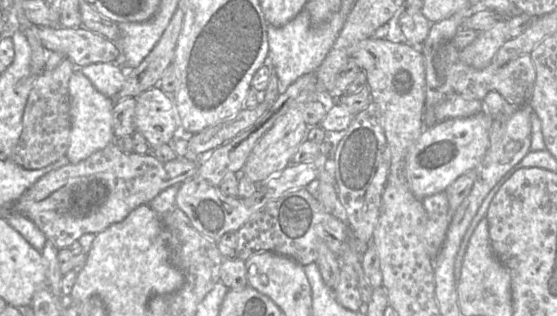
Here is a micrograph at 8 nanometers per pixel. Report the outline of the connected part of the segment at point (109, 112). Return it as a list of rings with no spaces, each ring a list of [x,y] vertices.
[[[75,70],[68,83],[70,99],[71,130],[70,141],[65,156],[69,163],[76,164],[96,151],[115,143],[112,127],[114,103],[111,98],[101,94],[80,70]]]

